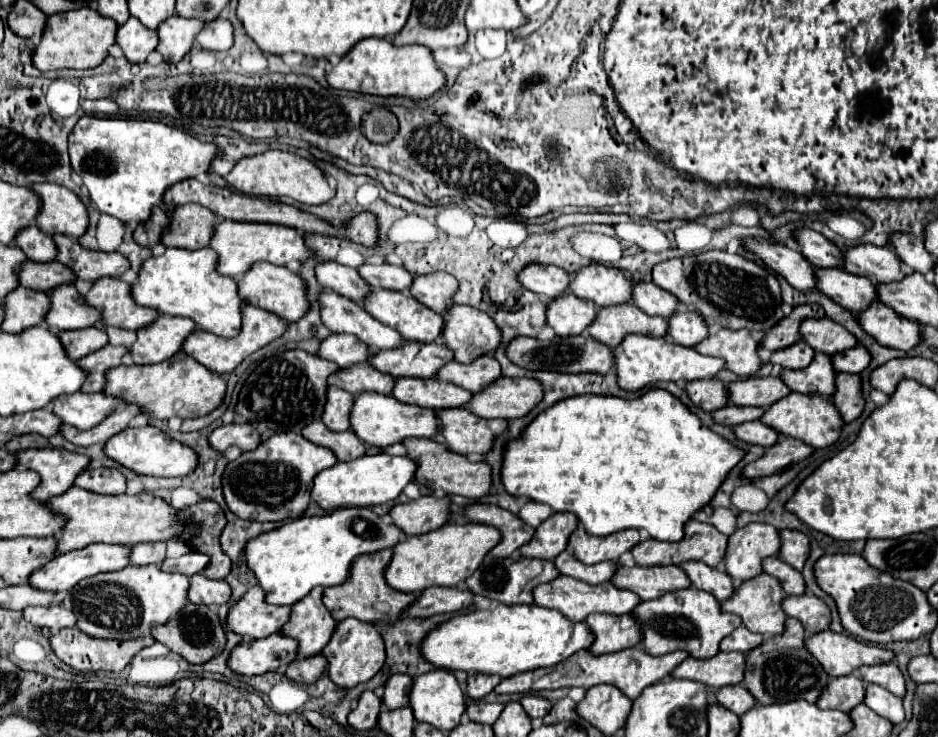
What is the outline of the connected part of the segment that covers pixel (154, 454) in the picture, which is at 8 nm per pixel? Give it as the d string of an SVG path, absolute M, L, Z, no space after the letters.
M155 426L123 430L121 434L113 436L113 440L105 444L105 454L115 462L123 464L125 468L145 476L187 476L199 466L199 456L193 448L173 440L171 436L167 436L163 430Z

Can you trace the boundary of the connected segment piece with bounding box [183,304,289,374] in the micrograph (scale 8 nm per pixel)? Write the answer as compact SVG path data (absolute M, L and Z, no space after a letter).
M243 306L243 328L239 332L239 336L235 338L219 338L215 334L209 334L209 332L195 332L193 336L189 336L183 344L183 350L193 356L197 362L201 362L203 366L207 366L211 372L217 372L217 374L229 374L233 372L249 354L257 352L259 348L267 346L269 342L273 342L275 338L283 336L285 330L287 330L289 322L285 322L283 318L279 318L277 314L273 312L267 312L267 310L261 310L257 306Z

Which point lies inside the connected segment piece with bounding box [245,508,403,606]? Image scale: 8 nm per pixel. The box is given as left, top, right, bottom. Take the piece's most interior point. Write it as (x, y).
(289, 562)

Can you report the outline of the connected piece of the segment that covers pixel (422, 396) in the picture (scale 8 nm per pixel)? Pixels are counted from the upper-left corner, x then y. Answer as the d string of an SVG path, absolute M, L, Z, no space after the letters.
M397 378L393 396L405 404L417 404L431 410L463 408L473 398L471 392L441 380L421 380L421 378Z

